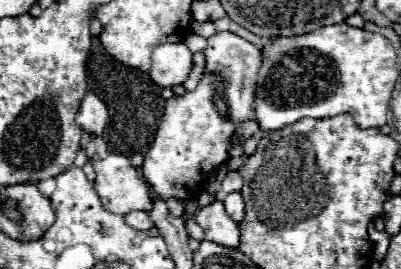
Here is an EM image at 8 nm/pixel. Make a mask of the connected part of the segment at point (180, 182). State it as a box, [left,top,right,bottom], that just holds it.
[142,33,262,201]

